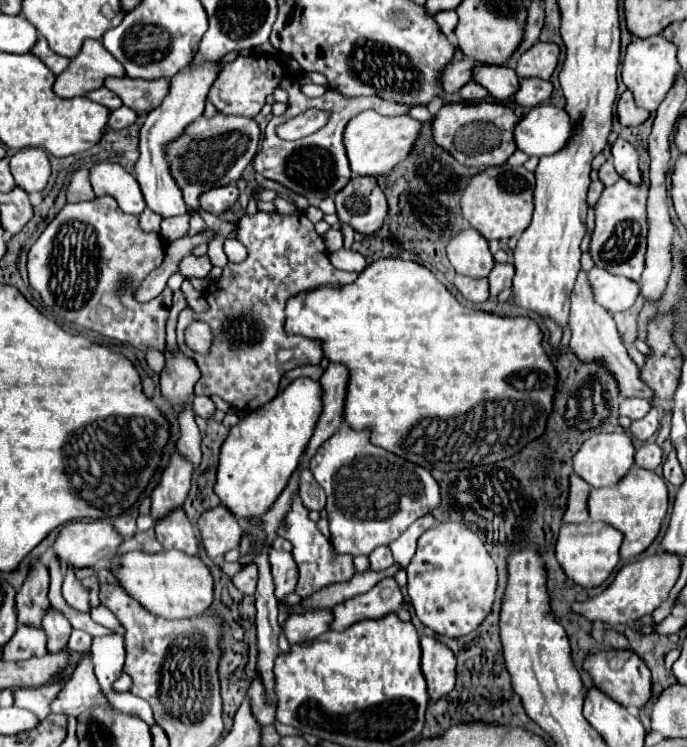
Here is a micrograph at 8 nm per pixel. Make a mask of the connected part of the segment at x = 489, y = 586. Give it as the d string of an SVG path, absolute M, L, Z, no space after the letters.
M435 523L419 537L417 553L407 565L407 593L419 621L445 637L465 637L491 613L497 569L483 541L463 523Z

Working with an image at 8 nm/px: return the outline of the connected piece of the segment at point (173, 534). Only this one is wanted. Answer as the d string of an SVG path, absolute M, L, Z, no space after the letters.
M177 509L177 513L171 513L171 517L159 521L155 525L155 533L163 549L177 549L191 557L199 557L199 539L183 509Z

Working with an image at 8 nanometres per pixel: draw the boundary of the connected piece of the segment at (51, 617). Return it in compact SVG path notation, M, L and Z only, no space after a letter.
M49 609L47 617L43 619L43 631L47 633L47 651L59 653L67 645L67 637L71 635L73 629L61 613Z

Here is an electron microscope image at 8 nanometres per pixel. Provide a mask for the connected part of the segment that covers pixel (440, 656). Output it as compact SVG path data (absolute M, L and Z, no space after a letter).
M421 637L421 651L421 671L427 681L427 691L429 697L437 701L455 687L457 659L445 643L433 637Z

